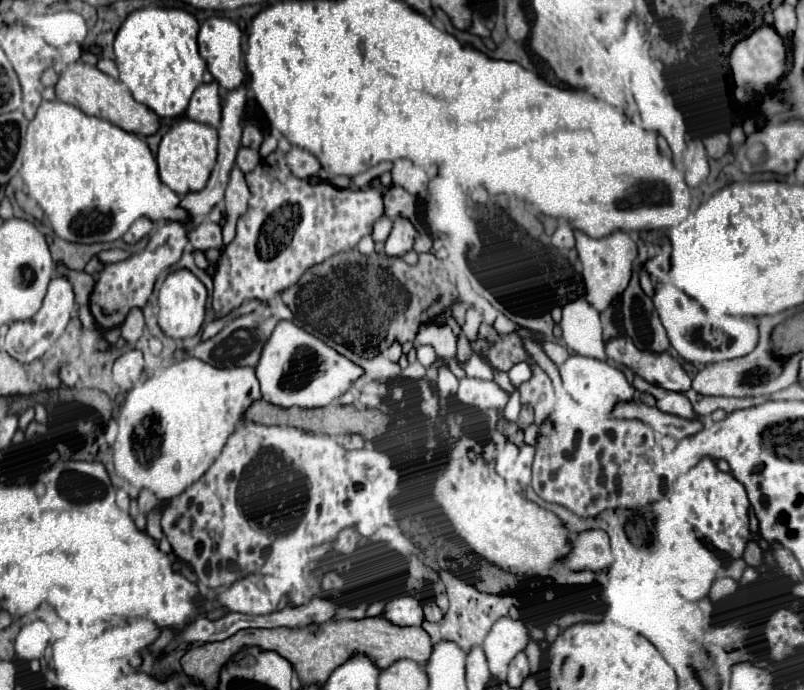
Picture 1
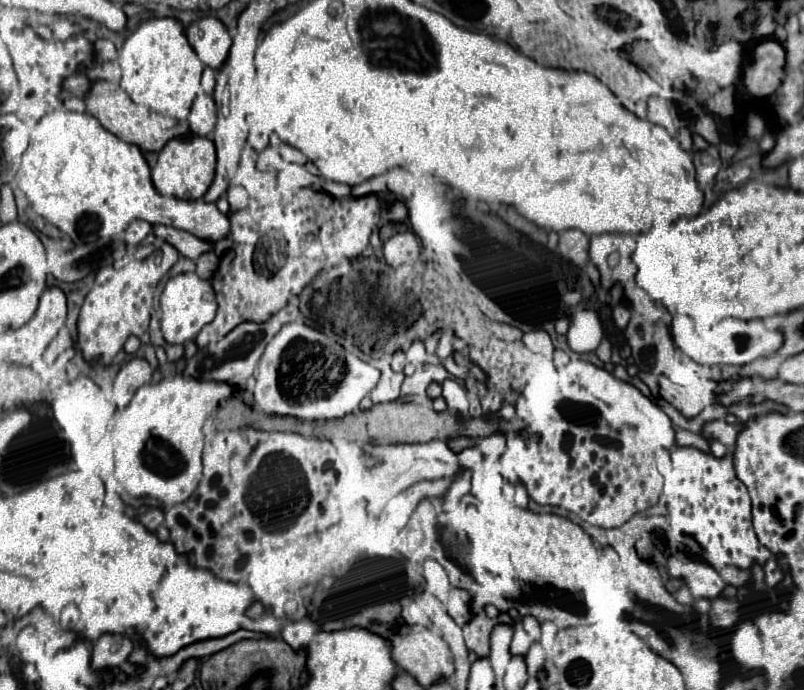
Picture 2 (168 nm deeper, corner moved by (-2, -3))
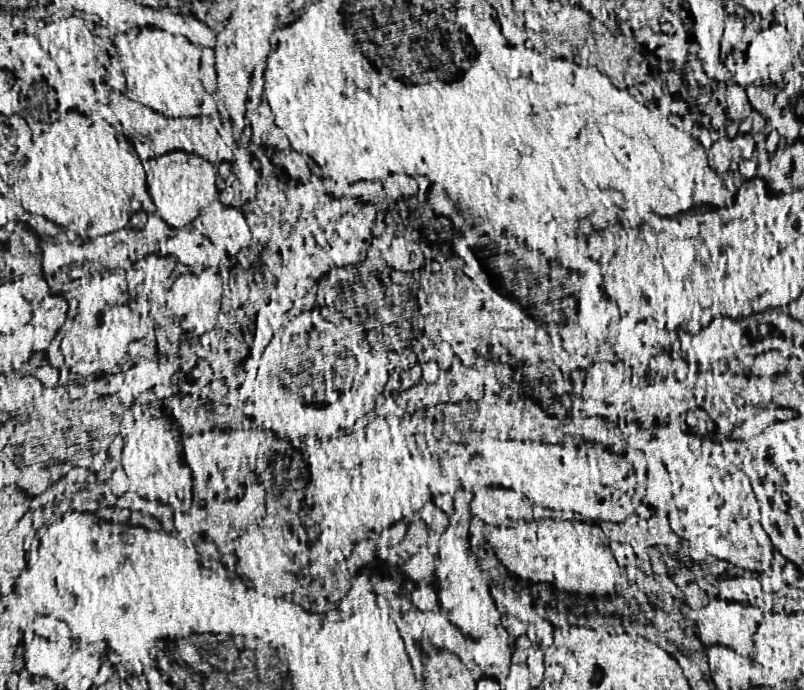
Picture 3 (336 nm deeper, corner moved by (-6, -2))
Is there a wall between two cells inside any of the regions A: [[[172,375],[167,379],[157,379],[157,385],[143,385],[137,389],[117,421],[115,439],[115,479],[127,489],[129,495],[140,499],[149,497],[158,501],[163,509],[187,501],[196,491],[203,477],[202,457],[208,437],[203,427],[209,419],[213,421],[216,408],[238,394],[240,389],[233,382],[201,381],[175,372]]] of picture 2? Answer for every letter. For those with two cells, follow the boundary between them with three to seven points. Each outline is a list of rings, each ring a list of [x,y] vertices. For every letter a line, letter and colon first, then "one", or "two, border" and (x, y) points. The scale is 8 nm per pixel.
A: one

